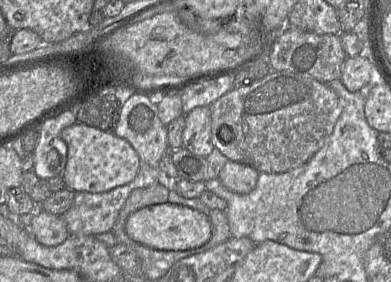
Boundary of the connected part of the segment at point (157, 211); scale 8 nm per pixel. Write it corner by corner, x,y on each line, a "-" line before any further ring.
162,203
149,205
133,212
125,225
134,241
157,250
184,251
201,247
209,241
212,226
203,213
183,205

